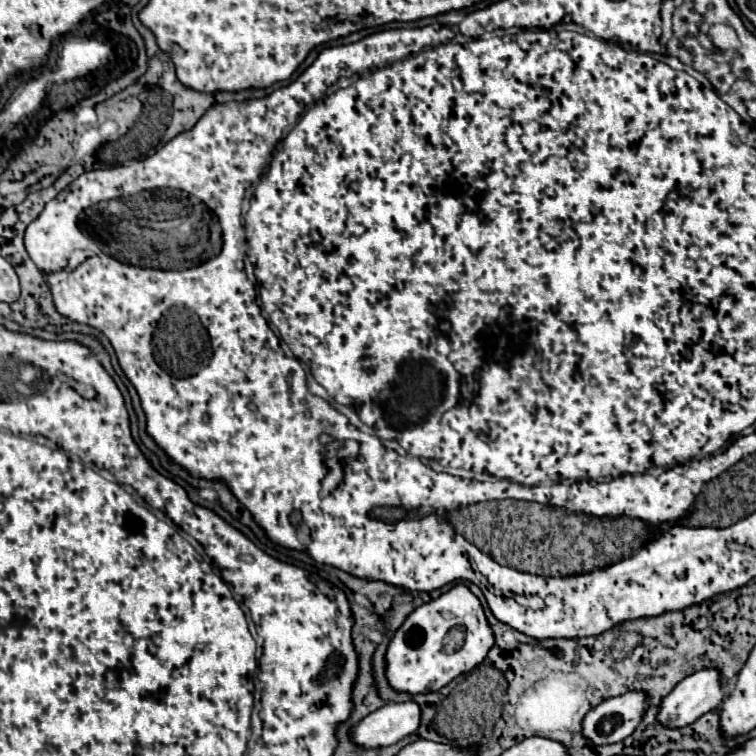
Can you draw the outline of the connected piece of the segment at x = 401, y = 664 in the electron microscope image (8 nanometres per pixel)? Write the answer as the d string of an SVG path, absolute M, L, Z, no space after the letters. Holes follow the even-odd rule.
M457 584L439 598L415 608L405 618L405 622L395 630L385 654L387 660L385 676L397 692L407 692L407 694L435 692L441 690L459 674L465 674L473 670L477 664L481 664L493 644L495 644L493 632L487 624L481 602L477 600L475 594L471 594L471 590L465 584ZM453 626L465 626L467 640L463 648L457 650L455 654L443 654L441 640Z

